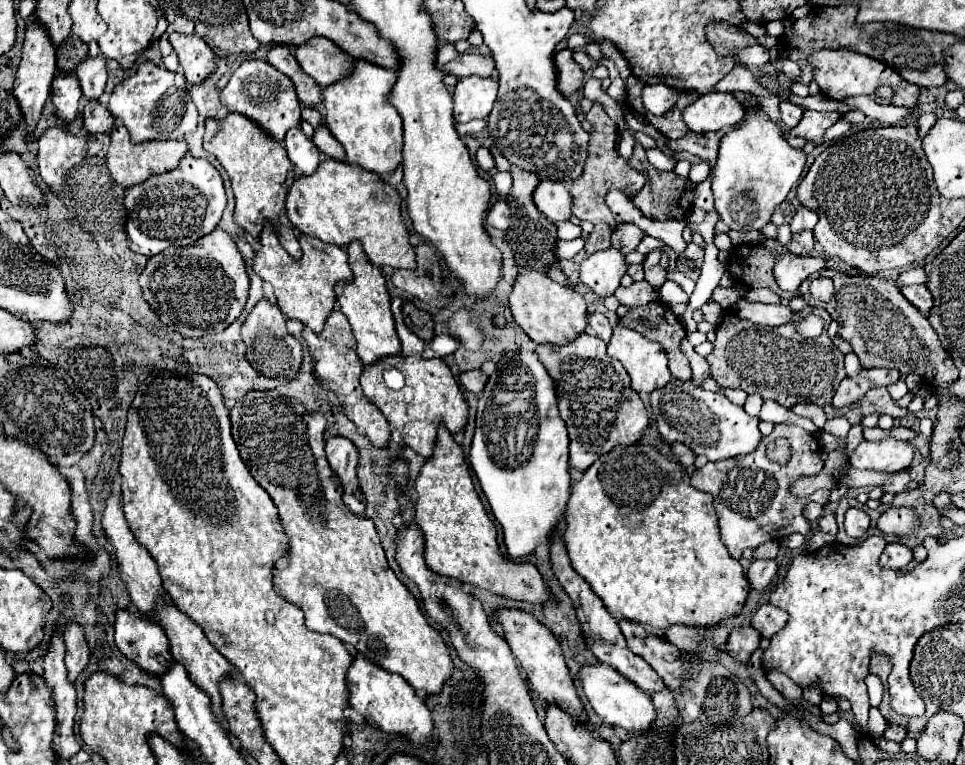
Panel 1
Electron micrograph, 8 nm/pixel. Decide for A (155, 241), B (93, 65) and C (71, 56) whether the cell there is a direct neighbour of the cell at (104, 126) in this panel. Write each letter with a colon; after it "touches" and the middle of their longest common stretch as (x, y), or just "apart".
A: apart
B: touches (90, 99)
C: apart

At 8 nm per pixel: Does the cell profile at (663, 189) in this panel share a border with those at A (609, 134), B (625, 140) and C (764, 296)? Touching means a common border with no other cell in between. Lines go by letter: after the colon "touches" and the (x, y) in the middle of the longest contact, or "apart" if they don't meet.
A: touches (640, 173)
B: touches (631, 151)
C: apart

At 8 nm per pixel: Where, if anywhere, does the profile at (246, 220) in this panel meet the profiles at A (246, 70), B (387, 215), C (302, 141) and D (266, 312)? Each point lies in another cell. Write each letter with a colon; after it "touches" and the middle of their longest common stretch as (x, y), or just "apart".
A: touches (257, 125)
B: touches (286, 210)
C: touches (288, 158)
D: apart

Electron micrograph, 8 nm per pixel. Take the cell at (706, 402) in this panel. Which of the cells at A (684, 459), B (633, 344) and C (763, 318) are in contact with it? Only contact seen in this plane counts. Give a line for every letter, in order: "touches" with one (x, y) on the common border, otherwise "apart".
A: touches (685, 446)
B: touches (660, 387)
C: apart

